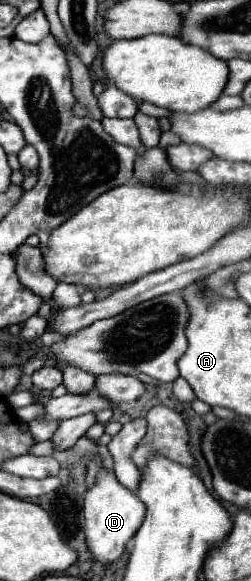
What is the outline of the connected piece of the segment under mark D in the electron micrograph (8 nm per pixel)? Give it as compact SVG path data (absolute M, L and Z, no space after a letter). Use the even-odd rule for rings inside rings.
M100 469L98 481L92 489L88 489L84 499L84 533L86 533L86 545L92 557L104 565L110 565L118 561L126 549L126 543L136 535L144 521L144 503L134 495L132 491L124 489L114 473Z

